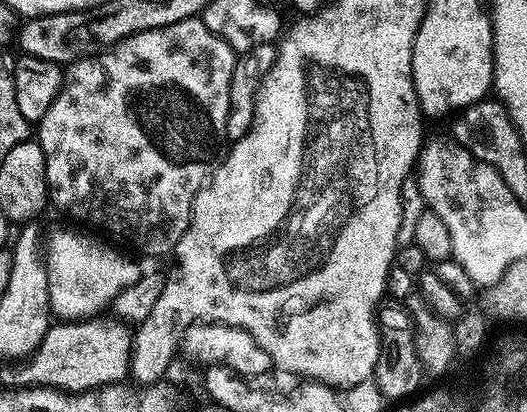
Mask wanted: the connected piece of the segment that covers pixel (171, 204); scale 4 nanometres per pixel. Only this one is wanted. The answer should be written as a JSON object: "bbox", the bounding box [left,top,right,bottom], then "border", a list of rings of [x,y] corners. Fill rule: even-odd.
{"bbox":[38,17,238,255],"border":[[[193,17],[186,21],[174,21],[174,25],[166,25],[162,29],[150,29],[142,33],[134,33],[113,47],[101,50],[99,53],[82,59],[75,59],[67,64],[64,71],[64,85],[60,88],[58,97],[54,97],[54,105],[46,109],[46,117],[38,124],[38,142],[45,154],[45,179],[48,182],[47,198],[51,206],[65,211],[72,219],[80,223],[89,223],[92,227],[101,227],[120,239],[125,239],[132,247],[137,247],[144,255],[164,255],[175,252],[182,233],[190,225],[192,202],[200,188],[212,178],[216,167],[222,162],[230,140],[226,133],[226,117],[230,105],[230,73],[234,73],[234,65],[238,58],[222,37],[210,33],[206,29],[203,18]]]}

